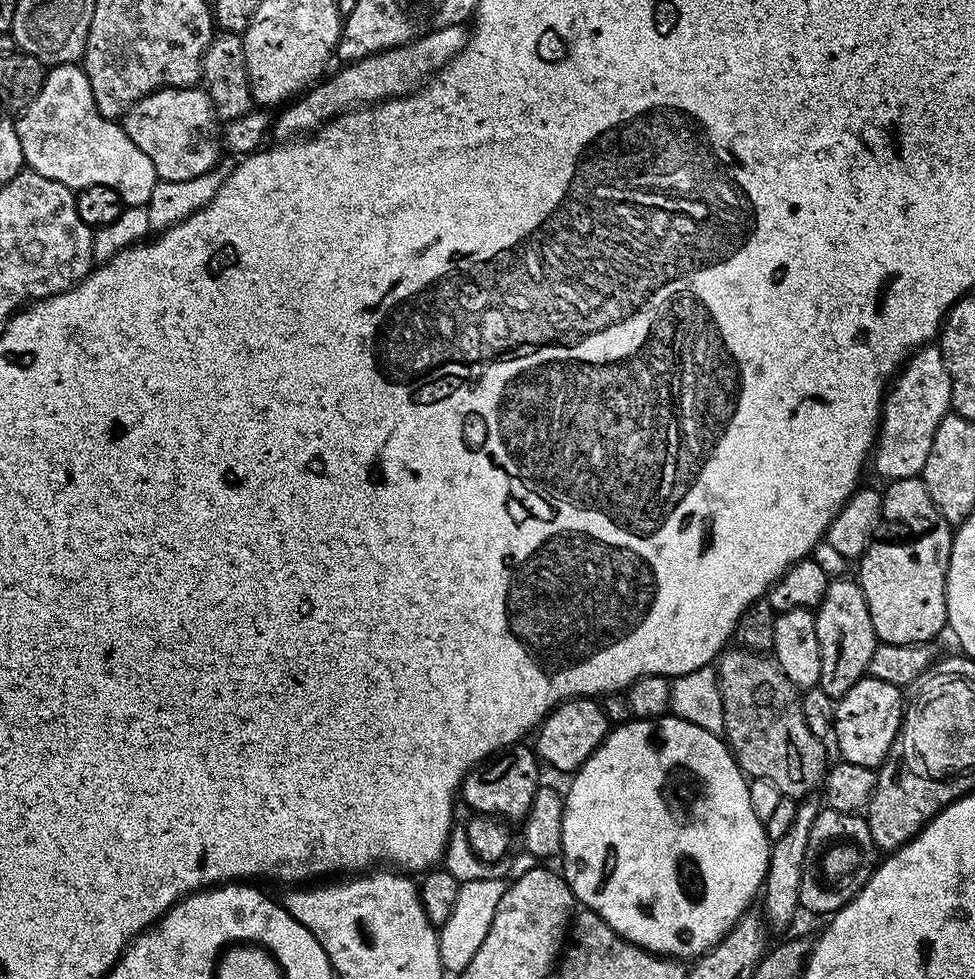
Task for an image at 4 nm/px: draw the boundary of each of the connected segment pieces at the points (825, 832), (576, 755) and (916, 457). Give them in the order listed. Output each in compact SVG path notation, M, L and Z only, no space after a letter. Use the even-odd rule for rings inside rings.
M827 806L821 807L814 826L810 829L807 866L802 870L800 906L806 913L817 912L827 917L844 908L866 886L876 871L878 849L870 838L870 826L863 815L842 813Z
M577 696L574 700L563 700L549 712L534 733L534 751L545 765L557 768L560 772L575 774L602 746L610 731L608 716L604 713L601 701L587 696ZM548 763L548 764L547 764Z
M925 346L913 351L895 377L884 401L874 451L870 456L871 467L873 464L877 474L885 476L888 482L919 477L926 466L939 423L951 407L950 373L946 370L939 347Z

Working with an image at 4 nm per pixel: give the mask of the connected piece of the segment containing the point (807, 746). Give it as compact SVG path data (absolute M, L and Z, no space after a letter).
M739 646L729 647L718 657L718 679L724 710L722 734L732 752L732 757L736 759L736 764L745 777L752 780L765 779L785 797L804 798L815 793L812 791L816 787L819 789L825 783L825 777L830 769L828 752L824 749L826 744L823 739L815 737L806 726L801 693L790 682L790 678L786 678L786 674L782 674L775 659L758 652L748 652Z

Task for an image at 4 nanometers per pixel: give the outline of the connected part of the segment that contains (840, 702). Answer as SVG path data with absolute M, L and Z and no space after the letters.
M865 675L845 696L835 701L834 741L840 747L839 759L856 763L861 770L879 769L897 743L904 718L906 696L890 682Z

